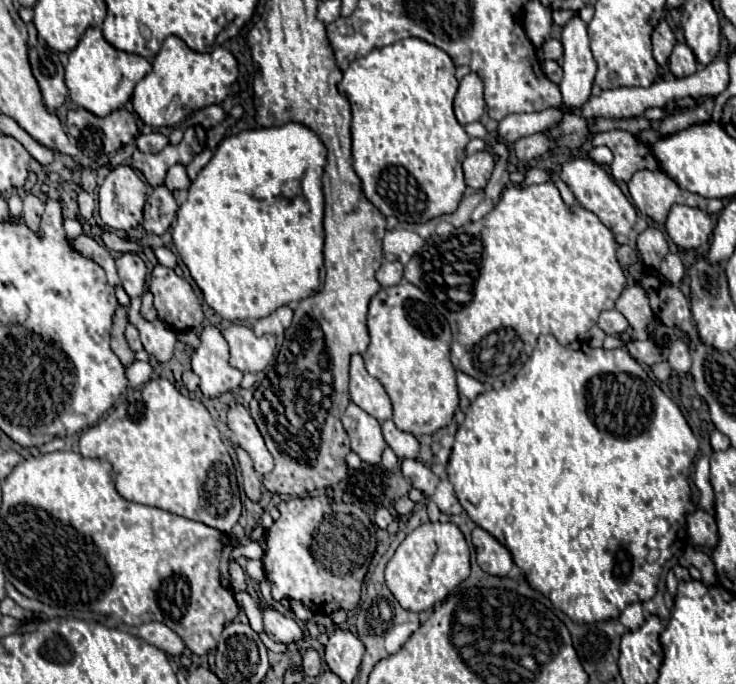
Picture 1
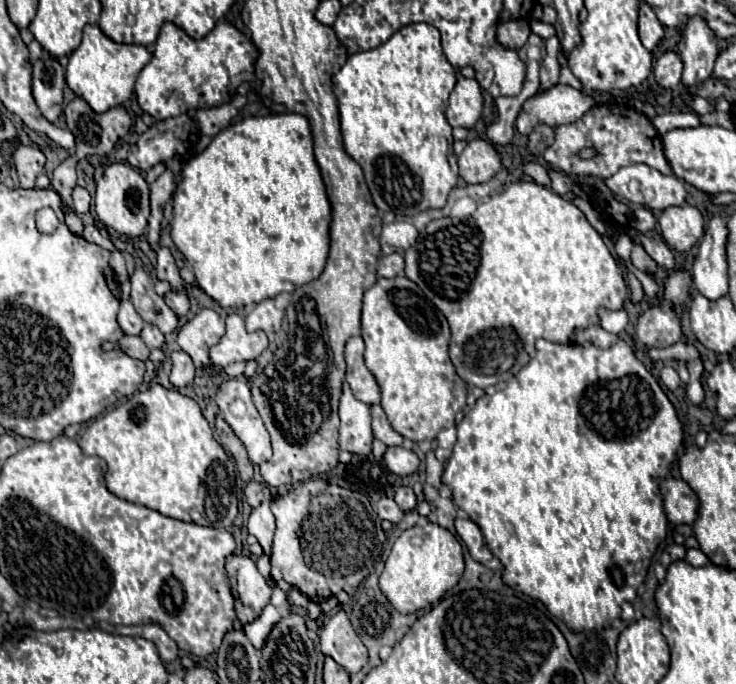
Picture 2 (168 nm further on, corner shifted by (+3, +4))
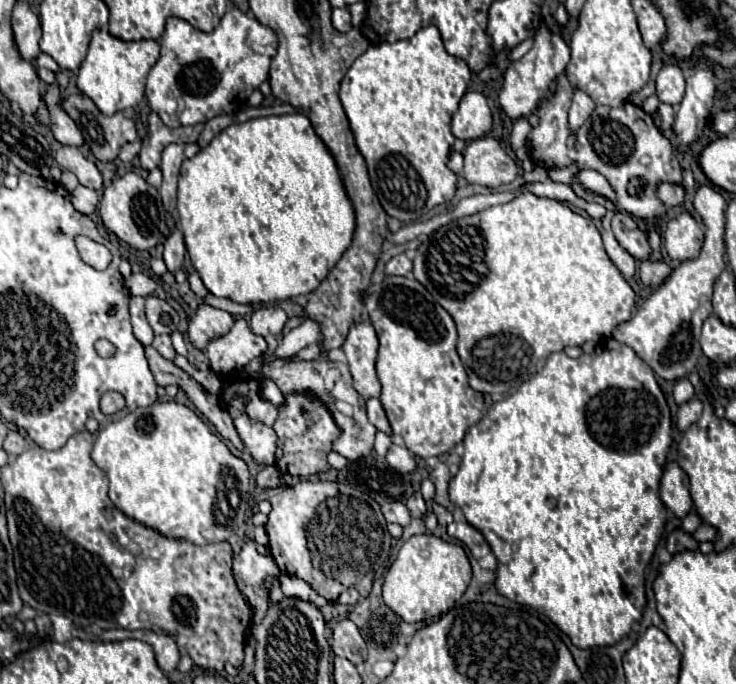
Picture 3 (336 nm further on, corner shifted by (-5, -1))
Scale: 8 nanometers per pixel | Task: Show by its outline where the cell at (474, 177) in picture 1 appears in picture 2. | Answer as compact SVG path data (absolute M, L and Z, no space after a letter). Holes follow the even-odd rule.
M470 139L458 157L458 167L466 183L486 183L500 169L500 153L486 139Z

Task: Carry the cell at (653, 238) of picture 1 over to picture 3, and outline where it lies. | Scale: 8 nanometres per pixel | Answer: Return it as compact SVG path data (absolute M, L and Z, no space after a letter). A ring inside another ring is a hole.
M644 260L640 264L640 280L644 282L644 286L650 286L650 288L658 288L670 276L670 272L672 272L672 268L664 262Z

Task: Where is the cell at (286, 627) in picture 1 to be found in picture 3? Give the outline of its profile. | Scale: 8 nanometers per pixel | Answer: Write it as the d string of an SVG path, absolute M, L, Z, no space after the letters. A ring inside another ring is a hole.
M246 538L240 554L233 558L232 571L240 592L252 608L254 624L262 622L268 610L268 580L276 580L276 574L280 574L274 558L258 554L256 542Z

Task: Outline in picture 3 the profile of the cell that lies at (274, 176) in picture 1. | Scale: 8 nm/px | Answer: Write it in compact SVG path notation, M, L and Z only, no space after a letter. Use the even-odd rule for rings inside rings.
M282 114L282 116L258 116L250 118L246 122L230 124L224 128L206 148L202 148L194 158L188 158L182 162L180 178L178 178L178 214L180 214L180 230L186 240L186 248L192 260L192 266L200 274L204 286L214 294L222 298L230 298L238 304L258 304L258 302L278 302L288 300L300 294L314 292L320 282L328 276L332 266L338 262L338 258L344 254L344 250L350 246L354 236L354 208L350 206L350 198L346 198L346 188L342 182L342 176L338 172L338 166L334 162L334 156L330 150L326 150L326 144L318 134L314 132L310 120L304 114Z

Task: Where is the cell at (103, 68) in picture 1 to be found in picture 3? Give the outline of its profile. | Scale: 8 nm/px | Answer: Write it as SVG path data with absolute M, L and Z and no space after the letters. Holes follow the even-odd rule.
M98 28L92 34L90 50L78 72L78 88L94 100L102 114L116 114L126 108L136 106L144 98L144 84L150 68L160 56L160 46L156 40L124 42L112 36L106 28Z

